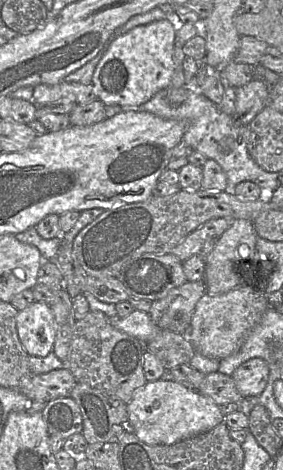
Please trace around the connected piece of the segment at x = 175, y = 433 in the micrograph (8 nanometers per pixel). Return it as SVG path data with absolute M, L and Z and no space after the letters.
M169 380L146 382L127 404L130 430L149 446L172 445L205 433L224 422L219 405L199 391Z

